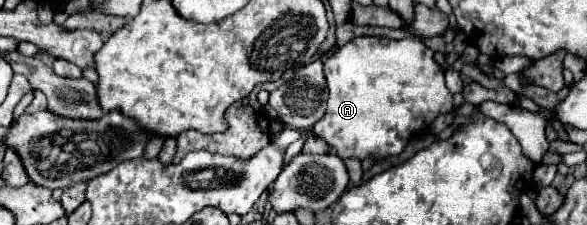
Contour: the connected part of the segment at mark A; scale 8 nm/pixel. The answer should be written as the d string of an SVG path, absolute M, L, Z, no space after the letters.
M369 35L369 37L355 37L347 41L343 47L337 47L333 55L323 59L323 73L329 87L327 99L327 113L321 121L313 125L315 137L325 139L341 159L367 159L373 157L375 161L399 155L409 139L409 131L427 129L437 115L449 113L453 109L453 95L445 87L443 69L433 59L433 51L421 43L421 39L391 39L385 35Z

